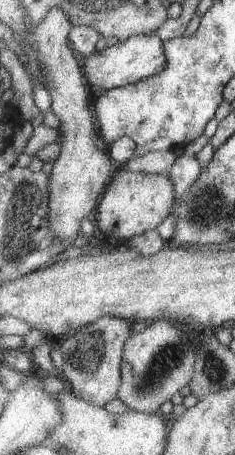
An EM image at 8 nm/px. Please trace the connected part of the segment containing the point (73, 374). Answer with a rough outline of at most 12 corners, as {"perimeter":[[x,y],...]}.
{"perimeter":[[104,316],[61,346],[60,376],[105,406],[121,388],[132,323]]}

